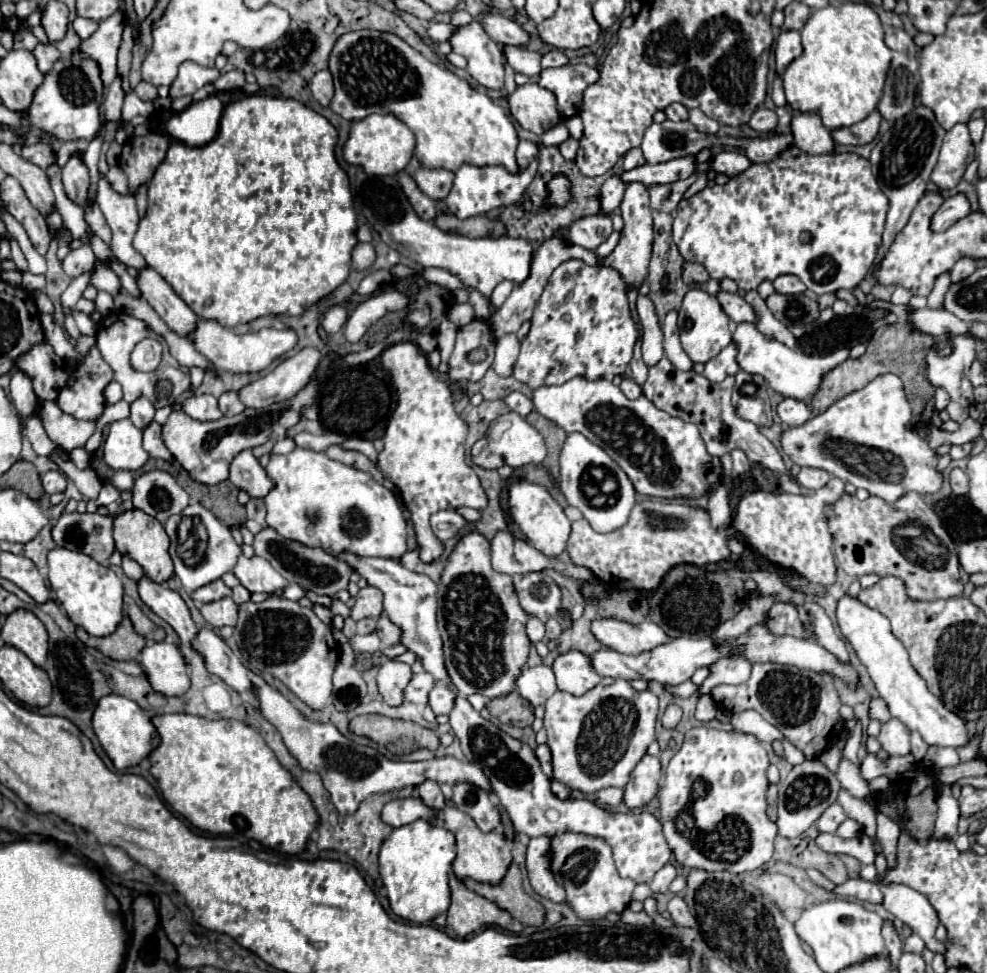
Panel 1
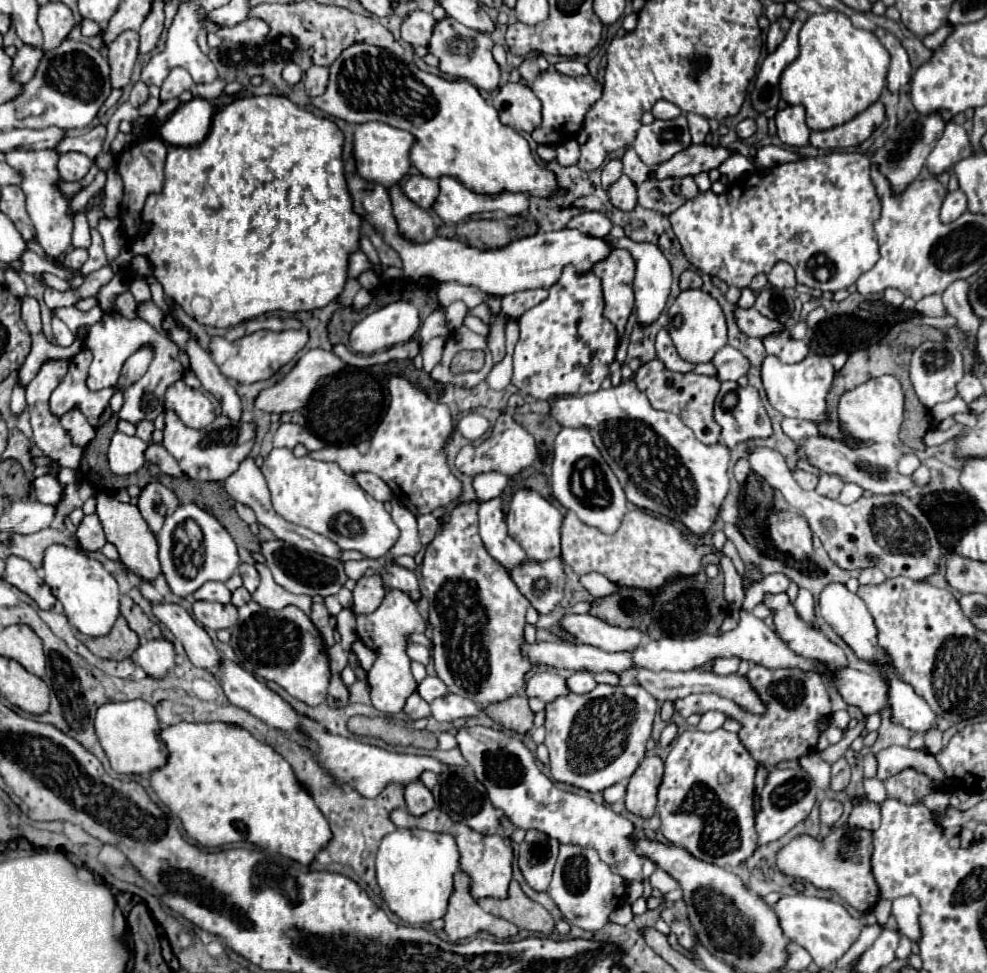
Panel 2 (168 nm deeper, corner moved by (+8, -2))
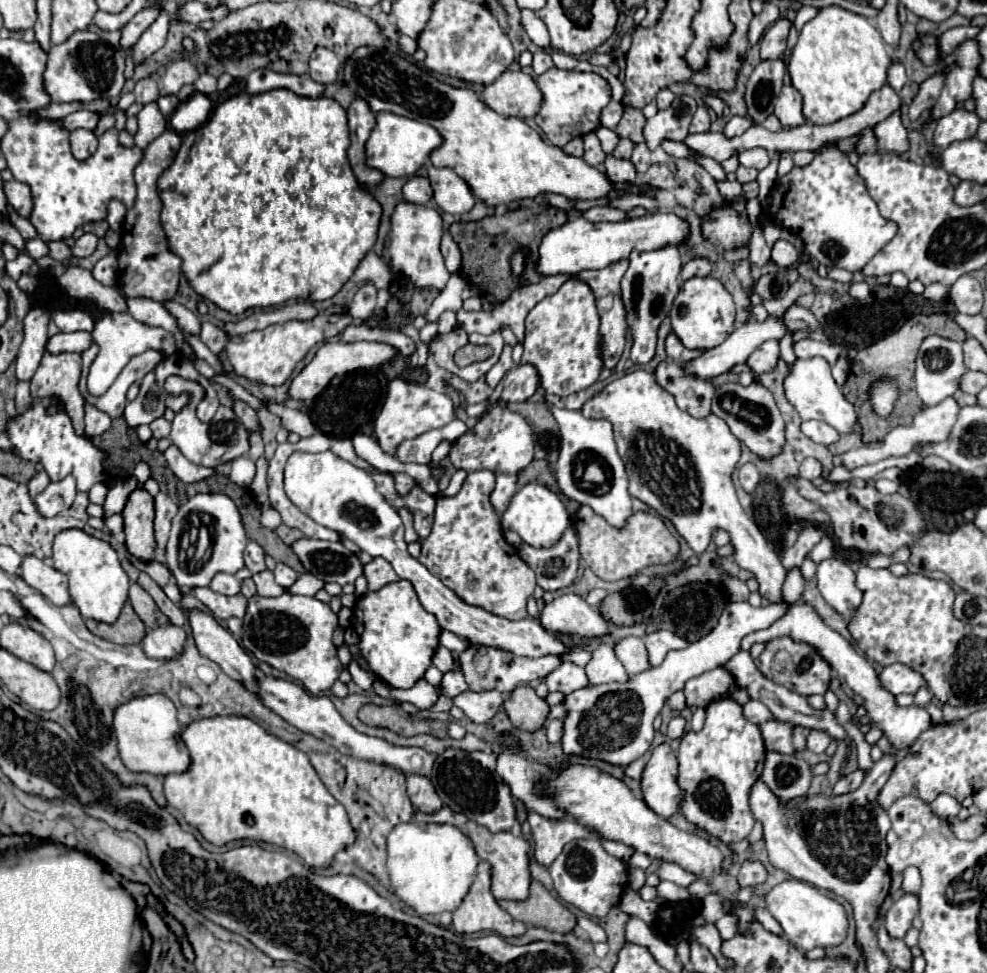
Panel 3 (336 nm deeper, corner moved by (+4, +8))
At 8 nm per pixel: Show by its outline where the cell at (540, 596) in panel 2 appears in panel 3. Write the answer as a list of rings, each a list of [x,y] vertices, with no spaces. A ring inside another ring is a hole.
[[[573,525],[563,533],[561,541],[549,549],[535,549],[529,545],[519,547],[521,559],[535,571],[537,585],[543,591],[559,591],[569,587],[577,577],[579,545]]]

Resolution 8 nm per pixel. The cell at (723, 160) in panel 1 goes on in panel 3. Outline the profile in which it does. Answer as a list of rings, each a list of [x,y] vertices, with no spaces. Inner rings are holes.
[[[755,147],[755,149],[749,149],[749,151],[743,151],[739,155],[739,163],[743,167],[755,167],[755,169],[763,169],[769,165],[769,155],[765,149],[761,147]]]

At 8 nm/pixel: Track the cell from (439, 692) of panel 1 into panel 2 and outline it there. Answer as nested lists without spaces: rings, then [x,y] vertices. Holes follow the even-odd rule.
[[[449,693],[449,697],[439,697],[431,703],[431,715],[437,721],[453,721],[457,717],[477,717],[483,711],[475,701]]]

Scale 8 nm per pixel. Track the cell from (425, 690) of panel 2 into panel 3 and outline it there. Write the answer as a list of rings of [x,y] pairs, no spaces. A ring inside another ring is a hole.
[[[455,669],[455,671],[443,673],[443,679],[441,679],[441,685],[439,685],[437,691],[439,691],[439,695],[445,695],[449,699],[453,699],[455,695],[467,691],[467,683],[465,683],[461,671]]]

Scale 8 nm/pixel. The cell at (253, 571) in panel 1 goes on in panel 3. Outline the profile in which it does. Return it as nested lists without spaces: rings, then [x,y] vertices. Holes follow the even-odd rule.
[[[255,541],[247,543],[247,549],[245,549],[245,567],[251,573],[259,573],[259,571],[265,569],[265,553],[263,553],[263,549]]]

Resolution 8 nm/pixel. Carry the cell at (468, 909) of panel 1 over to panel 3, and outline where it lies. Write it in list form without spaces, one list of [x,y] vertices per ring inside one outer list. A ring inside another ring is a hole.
[[[481,861],[477,865],[475,881],[465,895],[463,903],[453,911],[453,929],[457,933],[477,933],[477,931],[495,931],[501,937],[517,937],[525,933],[527,925],[515,921],[507,911],[499,907],[495,897],[489,891],[491,867]]]

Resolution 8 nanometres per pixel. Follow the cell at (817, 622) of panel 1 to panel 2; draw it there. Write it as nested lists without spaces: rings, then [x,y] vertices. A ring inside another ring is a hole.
[[[799,589],[799,595],[795,599],[795,609],[797,613],[801,613],[801,617],[805,617],[805,621],[813,621],[813,625],[817,625],[815,623],[815,601],[807,589]]]

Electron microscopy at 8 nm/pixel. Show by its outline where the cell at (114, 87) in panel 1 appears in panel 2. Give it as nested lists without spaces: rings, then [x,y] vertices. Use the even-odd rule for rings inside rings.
[[[123,31],[107,49],[109,65],[111,65],[111,85],[113,89],[123,89],[133,73],[133,65],[139,49],[139,33]]]

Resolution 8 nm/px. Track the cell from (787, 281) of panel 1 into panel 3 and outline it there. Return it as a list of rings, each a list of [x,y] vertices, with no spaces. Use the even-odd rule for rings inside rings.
[[[779,239],[775,245],[773,245],[773,255],[771,255],[771,261],[777,265],[777,267],[789,267],[789,265],[793,265],[795,261],[797,261],[797,249],[791,245],[791,243],[787,243],[787,241],[783,241],[783,239]]]

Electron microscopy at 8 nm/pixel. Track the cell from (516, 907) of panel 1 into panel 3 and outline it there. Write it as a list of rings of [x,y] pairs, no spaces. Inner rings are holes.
[[[531,881],[529,897],[525,901],[499,901],[499,905],[525,925],[537,925],[557,933],[569,933],[575,927],[575,915],[539,881]]]

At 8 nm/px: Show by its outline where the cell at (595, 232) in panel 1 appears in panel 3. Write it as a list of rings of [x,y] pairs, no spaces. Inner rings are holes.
[[[591,207],[583,213],[583,217],[591,223],[599,223],[599,221],[623,221],[627,215],[625,211],[615,207]]]

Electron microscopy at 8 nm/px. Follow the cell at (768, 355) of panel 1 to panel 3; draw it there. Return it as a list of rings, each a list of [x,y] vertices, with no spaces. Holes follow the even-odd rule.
[[[813,357],[813,359],[797,359],[785,379],[783,379],[783,389],[785,389],[785,397],[787,401],[797,409],[801,419],[819,419],[829,423],[831,427],[835,427],[839,433],[849,433],[855,427],[857,415],[853,405],[843,397],[841,387],[835,383],[833,375],[831,375],[831,367],[829,363],[825,363],[825,359],[821,357]]]

